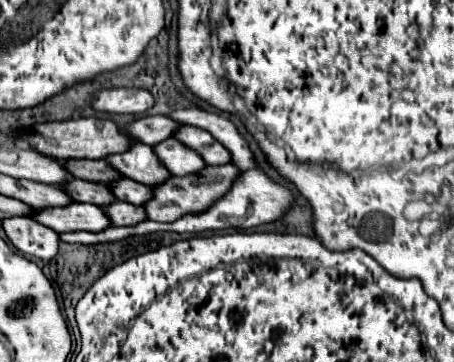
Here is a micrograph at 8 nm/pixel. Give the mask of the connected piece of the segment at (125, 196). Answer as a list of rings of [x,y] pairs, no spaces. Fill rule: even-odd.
[[[127,177],[117,179],[117,183],[107,183],[109,191],[113,191],[113,197],[117,201],[127,201],[133,205],[141,205],[151,197],[151,187],[149,185],[141,185],[137,181],[131,181]]]

